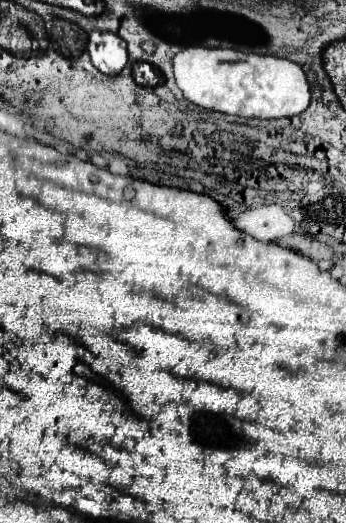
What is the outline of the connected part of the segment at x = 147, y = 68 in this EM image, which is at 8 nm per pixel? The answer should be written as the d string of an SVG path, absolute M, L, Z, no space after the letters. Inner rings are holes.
M135 62L133 64L133 78L139 86L147 86L147 88L153 88L157 84L163 82L163 78L159 76L159 72L155 72L155 68L147 62Z

